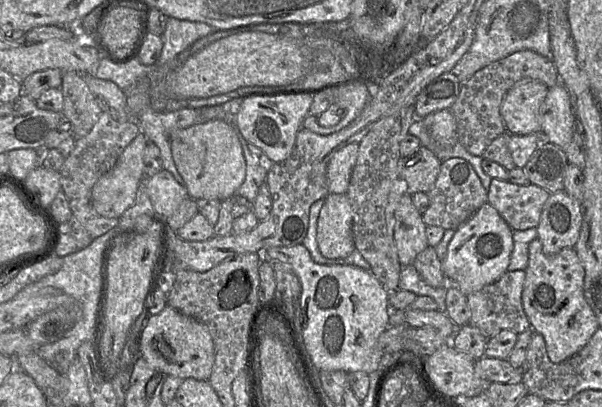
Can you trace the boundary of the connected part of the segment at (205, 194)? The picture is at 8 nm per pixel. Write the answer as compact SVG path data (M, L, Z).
M212 119L176 129L170 136L174 164L189 198L225 200L234 196L246 177L246 161L238 130L231 121Z

